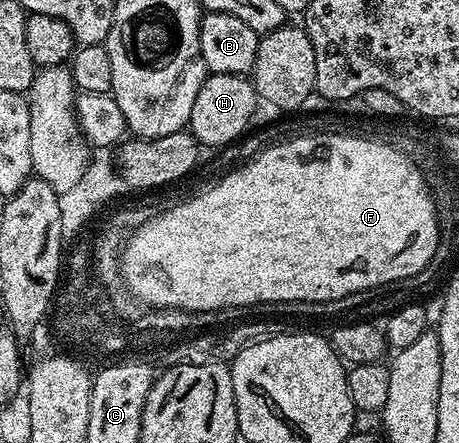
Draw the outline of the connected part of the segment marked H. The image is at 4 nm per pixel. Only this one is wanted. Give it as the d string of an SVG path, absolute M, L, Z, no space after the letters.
M231 73L206 74L198 97L195 98L195 105L192 106L187 130L202 148L225 148L238 142L250 130L249 122L257 111L257 105L259 98L252 78Z

